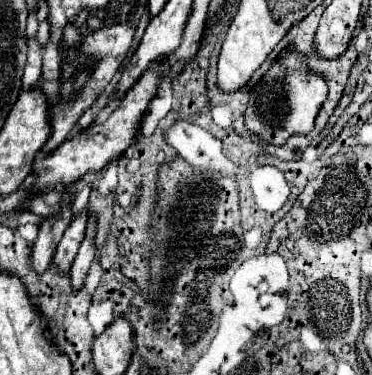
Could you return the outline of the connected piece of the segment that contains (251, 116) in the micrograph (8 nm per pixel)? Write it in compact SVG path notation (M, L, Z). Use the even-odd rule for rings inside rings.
M291 46L271 56L265 74L251 88L253 100L245 110L245 128L265 144L281 146L295 134L309 134L315 116L327 98L327 78L311 70L301 52L291 52Z

